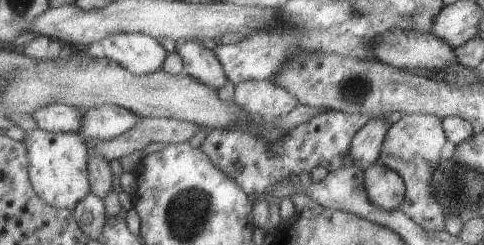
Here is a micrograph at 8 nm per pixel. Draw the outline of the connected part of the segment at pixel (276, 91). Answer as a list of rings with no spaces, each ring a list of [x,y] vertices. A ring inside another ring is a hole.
[[[244,81],[235,85],[234,102],[249,115],[262,117],[265,121],[287,115],[300,105],[297,98],[291,95],[285,88],[266,81]]]

